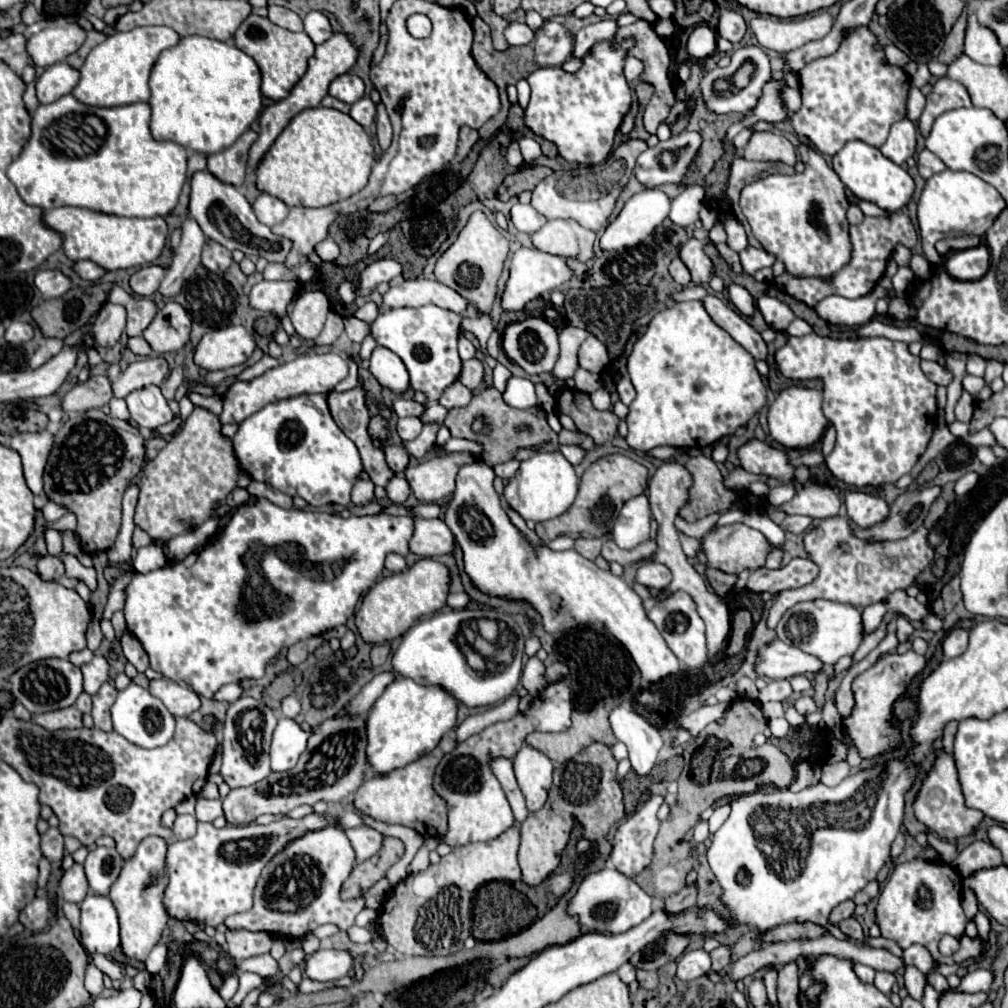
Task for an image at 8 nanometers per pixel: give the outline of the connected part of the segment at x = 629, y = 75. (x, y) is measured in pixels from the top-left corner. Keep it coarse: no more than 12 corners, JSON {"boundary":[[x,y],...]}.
{"boundary":[[636,58],[624,62],[624,76],[628,82],[638,78],[642,62]]}

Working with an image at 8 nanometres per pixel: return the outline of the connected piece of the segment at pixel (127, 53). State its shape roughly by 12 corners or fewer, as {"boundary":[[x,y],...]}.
{"boundary":[[168,26],[116,32],[80,68],[86,106],[148,102]]}

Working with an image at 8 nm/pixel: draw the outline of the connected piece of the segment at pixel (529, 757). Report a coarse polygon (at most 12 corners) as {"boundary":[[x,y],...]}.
{"boundary":[[524,744],[514,758],[518,786],[530,812],[548,800],[554,766]]}

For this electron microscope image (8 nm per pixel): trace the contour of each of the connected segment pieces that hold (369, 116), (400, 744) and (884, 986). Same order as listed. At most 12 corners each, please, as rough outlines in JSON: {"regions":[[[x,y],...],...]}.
{"regions":[[[364,96],[352,104],[350,116],[370,130],[376,106]],[[396,678],[366,718],[366,760],[384,776],[456,724],[458,700]],[[876,972],[874,986],[884,994],[890,994],[894,974]]]}

